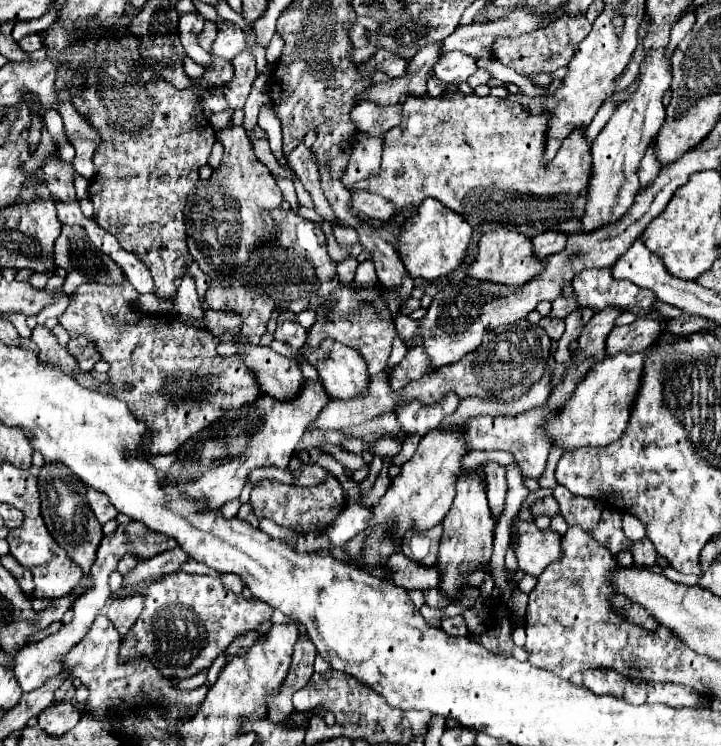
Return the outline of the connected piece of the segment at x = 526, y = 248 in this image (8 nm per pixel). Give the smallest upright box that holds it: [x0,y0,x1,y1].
[468,230,546,286]

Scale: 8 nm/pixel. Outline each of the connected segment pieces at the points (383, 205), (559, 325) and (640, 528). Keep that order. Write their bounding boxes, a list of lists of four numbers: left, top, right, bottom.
[[352,192,394,220],[540,318,564,340],[622,512,646,540]]

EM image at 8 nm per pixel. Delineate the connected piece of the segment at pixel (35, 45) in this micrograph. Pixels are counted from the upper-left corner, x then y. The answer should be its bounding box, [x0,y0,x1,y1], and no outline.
[18,34,42,52]

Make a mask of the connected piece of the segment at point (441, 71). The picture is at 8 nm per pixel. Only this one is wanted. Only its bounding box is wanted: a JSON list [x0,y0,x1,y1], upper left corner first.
[434,52,478,84]

